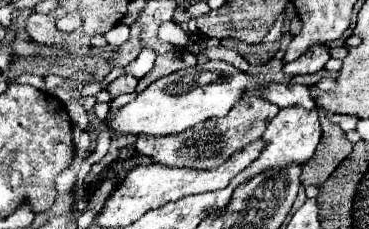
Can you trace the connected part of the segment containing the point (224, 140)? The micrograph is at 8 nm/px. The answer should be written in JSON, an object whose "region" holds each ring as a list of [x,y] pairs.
{"region":[[[242,94],[238,100],[238,106],[234,106],[228,116],[224,118],[210,118],[208,122],[202,122],[182,134],[168,136],[168,138],[138,138],[136,150],[154,162],[166,164],[166,166],[178,166],[178,168],[194,168],[194,170],[210,170],[220,164],[224,164],[234,152],[242,150],[246,144],[262,138],[266,126],[270,120],[278,114],[278,106],[272,102],[266,102],[264,98],[256,94]]]}

